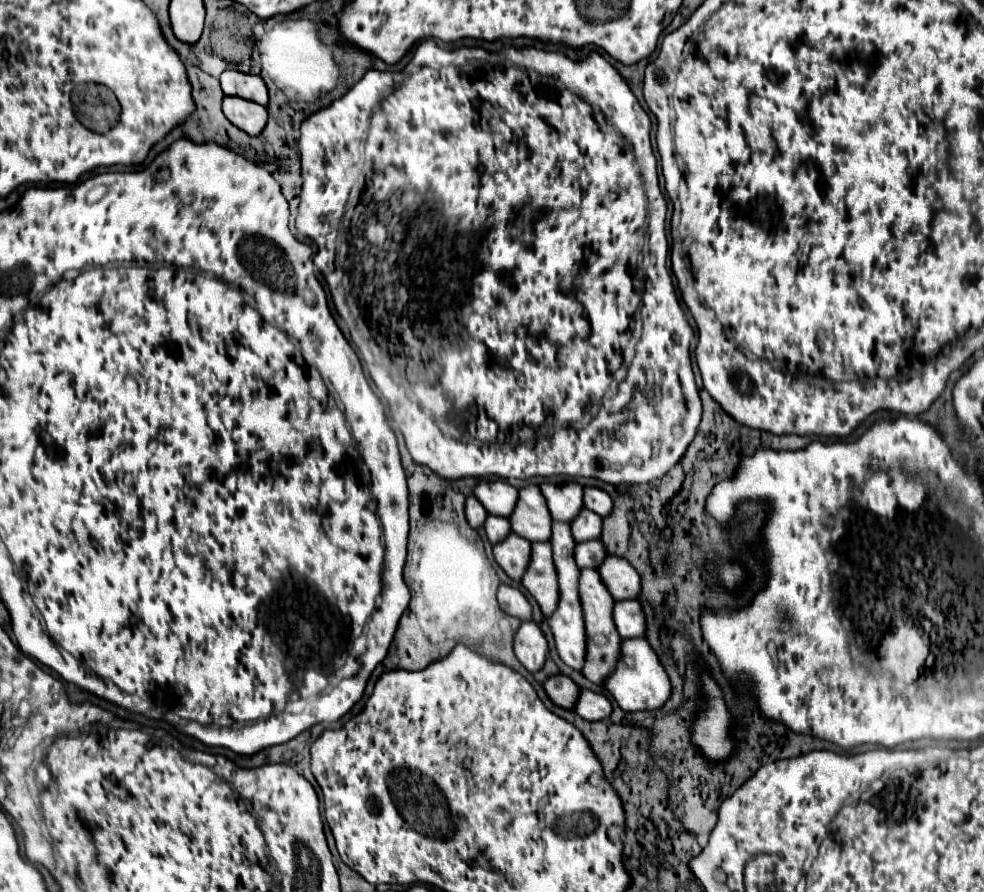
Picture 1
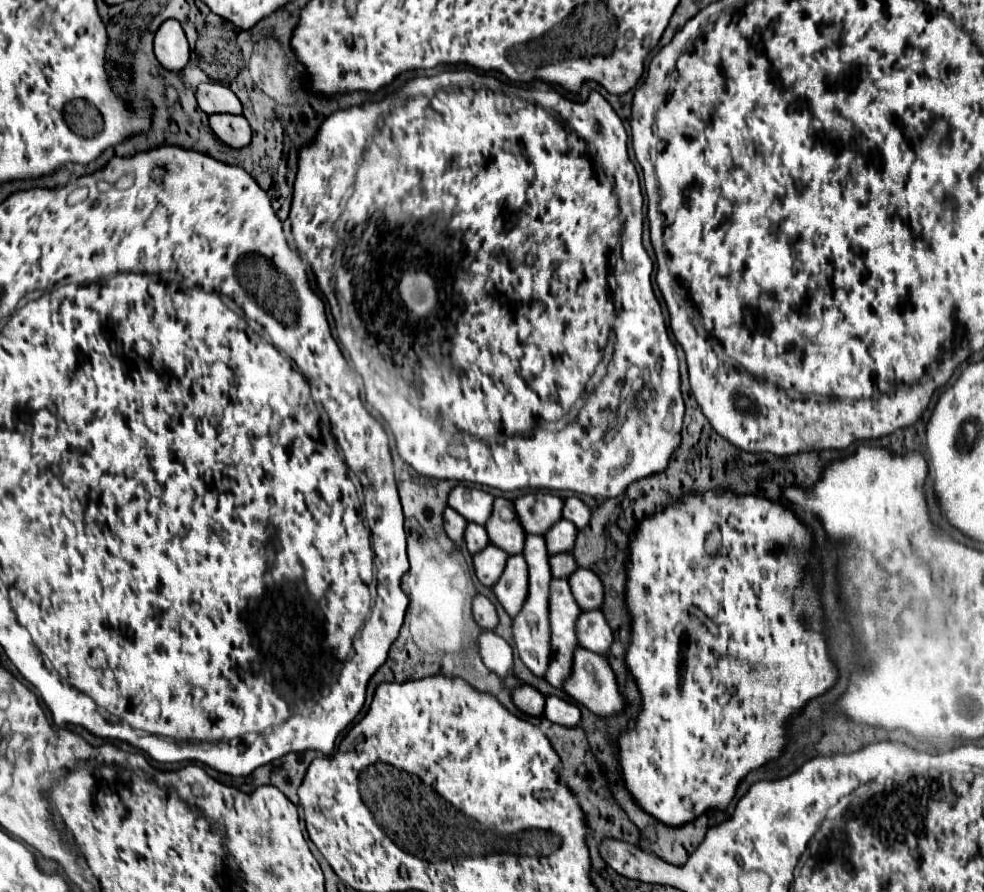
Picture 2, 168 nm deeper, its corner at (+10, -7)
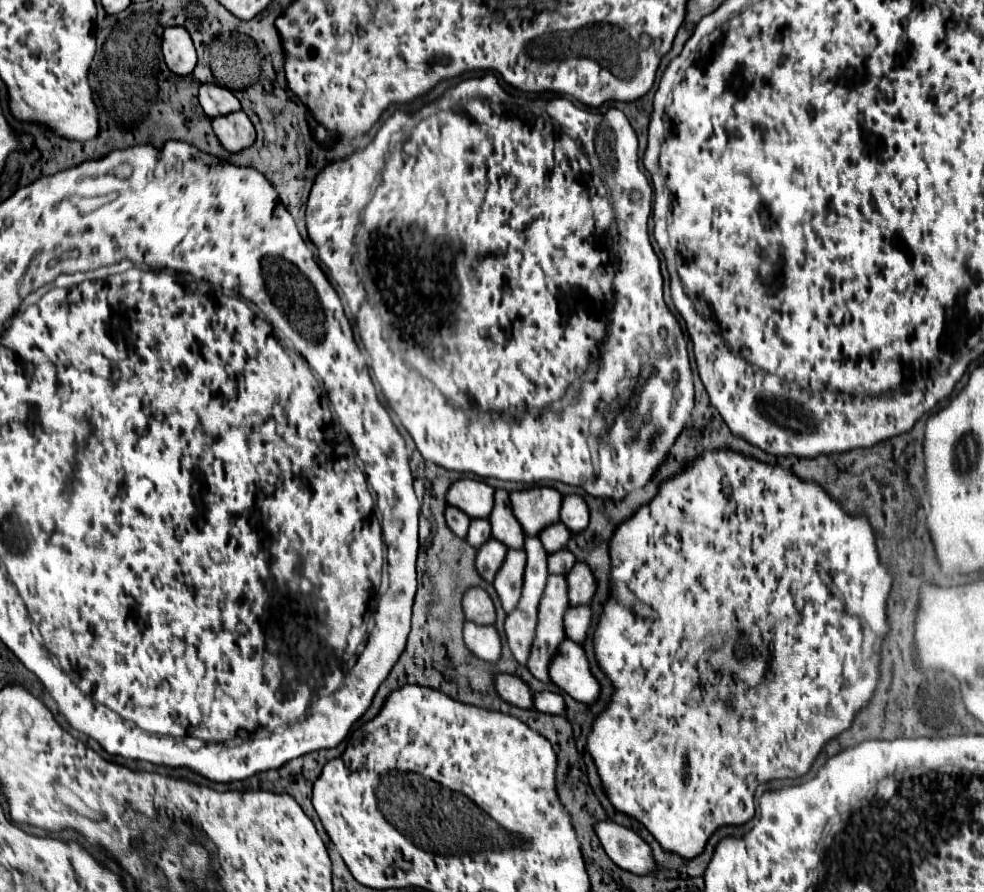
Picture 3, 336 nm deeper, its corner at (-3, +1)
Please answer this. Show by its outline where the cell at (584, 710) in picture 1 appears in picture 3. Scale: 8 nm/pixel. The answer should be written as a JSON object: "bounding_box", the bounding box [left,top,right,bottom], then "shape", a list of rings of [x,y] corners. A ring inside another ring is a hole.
{"bounding_box":[534,691,564,715],"shape":[[[540,691],[540,693],[534,693],[534,707],[536,711],[542,711],[542,713],[560,715],[564,711],[564,699],[562,695],[552,691]]]}

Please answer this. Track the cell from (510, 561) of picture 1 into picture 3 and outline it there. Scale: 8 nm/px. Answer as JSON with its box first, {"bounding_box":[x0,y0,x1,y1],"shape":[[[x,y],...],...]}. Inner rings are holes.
{"bounding_box":[474,539,508,583],"shape":[[[496,539],[486,541],[486,543],[478,549],[474,565],[476,565],[478,575],[480,575],[484,581],[488,581],[488,583],[494,581],[494,575],[496,575],[496,571],[500,569],[500,565],[502,565],[502,561],[504,561],[504,557],[506,557],[506,551],[508,551],[506,545],[504,545],[504,543],[498,543]]]}

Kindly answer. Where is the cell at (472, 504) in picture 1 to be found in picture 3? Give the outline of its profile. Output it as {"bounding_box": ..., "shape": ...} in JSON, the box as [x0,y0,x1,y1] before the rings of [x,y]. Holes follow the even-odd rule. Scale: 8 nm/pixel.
{"bounding_box":[444,507,470,537],"shape":[[[446,507],[444,511],[444,517],[446,517],[446,525],[450,527],[450,531],[458,537],[466,537],[468,533],[468,525],[470,525],[470,517],[466,513],[462,513],[460,509],[454,509],[454,507]]]}

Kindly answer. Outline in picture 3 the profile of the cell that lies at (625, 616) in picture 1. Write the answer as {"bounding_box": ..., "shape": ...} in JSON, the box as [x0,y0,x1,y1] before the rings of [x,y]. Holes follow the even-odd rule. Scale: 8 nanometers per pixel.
{"bounding_box":[564,607,590,643],"shape":[[[570,607],[566,609],[564,615],[564,627],[566,627],[566,637],[572,639],[574,643],[582,643],[586,639],[586,631],[590,627],[590,607]]]}

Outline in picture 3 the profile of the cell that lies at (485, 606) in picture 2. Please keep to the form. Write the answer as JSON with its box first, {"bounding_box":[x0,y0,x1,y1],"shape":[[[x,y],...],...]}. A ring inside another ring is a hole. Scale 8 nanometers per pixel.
{"bounding_box":[462,587,496,625],"shape":[[[472,587],[472,589],[468,589],[464,593],[462,609],[464,609],[466,621],[484,623],[484,625],[494,625],[494,621],[496,621],[494,603],[488,597],[488,593],[484,589],[480,589],[480,587]]]}

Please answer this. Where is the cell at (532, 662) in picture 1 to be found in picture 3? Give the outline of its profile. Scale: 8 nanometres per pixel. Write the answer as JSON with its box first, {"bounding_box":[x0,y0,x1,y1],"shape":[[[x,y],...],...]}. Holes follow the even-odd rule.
{"bounding_box":[464,623,500,663],"shape":[[[464,623],[464,643],[472,655],[478,655],[486,663],[500,659],[500,635],[492,625]]]}

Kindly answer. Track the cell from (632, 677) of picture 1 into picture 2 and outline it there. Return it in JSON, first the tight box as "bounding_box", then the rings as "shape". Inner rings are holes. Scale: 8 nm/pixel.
{"bounding_box":[563,647,627,717],"shape":[[[579,647],[575,651],[575,663],[573,663],[573,675],[565,681],[563,689],[577,699],[579,703],[583,703],[587,709],[591,709],[595,715],[601,717],[609,717],[609,715],[619,715],[623,713],[623,709],[627,707],[627,699],[625,695],[619,691],[617,685],[617,677],[613,667],[609,665],[605,655],[593,653],[593,651],[585,651],[583,647]]]}

